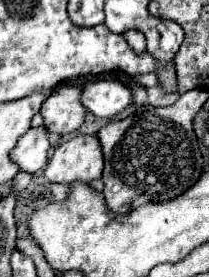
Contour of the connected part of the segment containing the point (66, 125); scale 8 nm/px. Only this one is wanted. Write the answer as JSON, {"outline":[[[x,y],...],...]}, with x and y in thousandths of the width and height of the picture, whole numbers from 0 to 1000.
{"outline":[[[287,303],[278,325],[201,375],[191,404],[230,477],[335,484],[402,448],[411,390],[383,375],[383,332],[383,310]]]}

